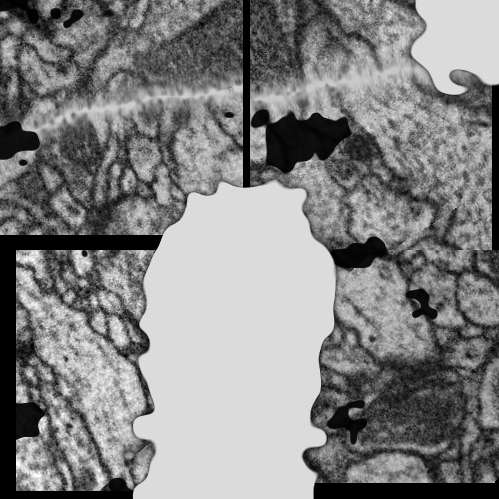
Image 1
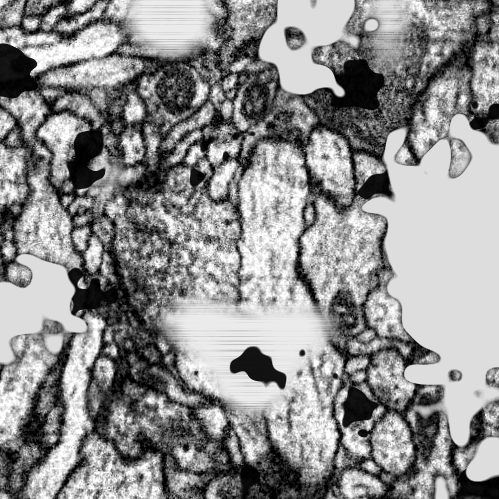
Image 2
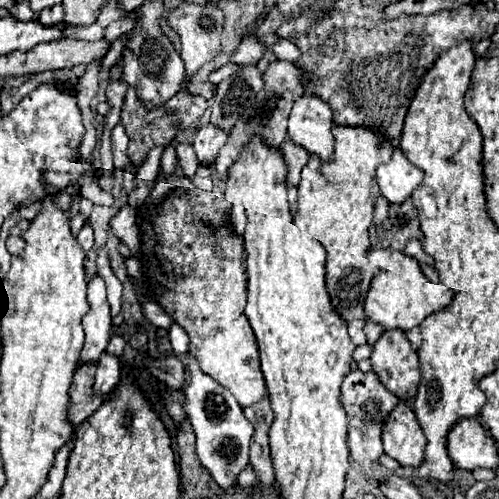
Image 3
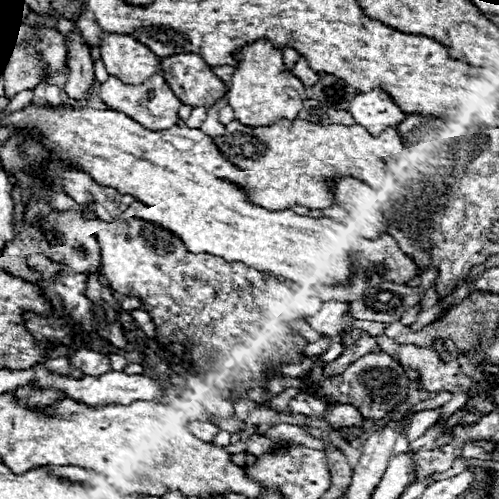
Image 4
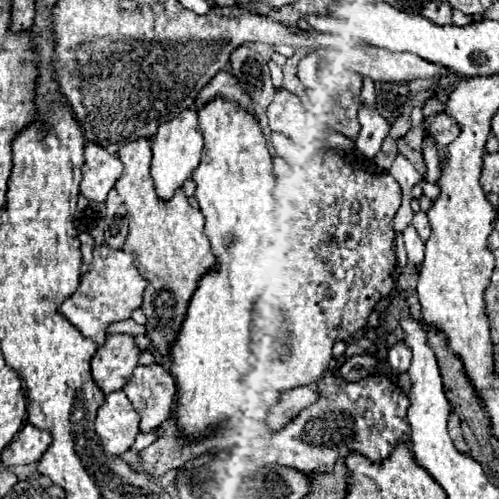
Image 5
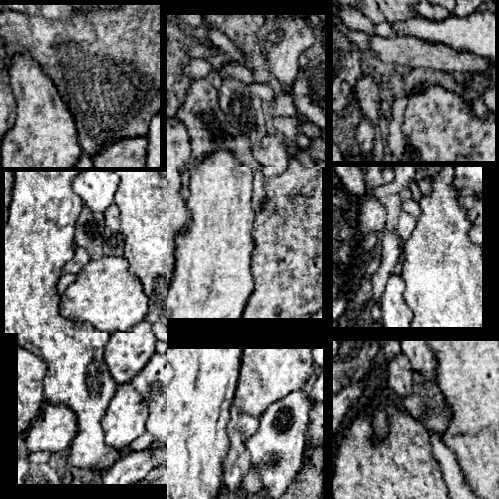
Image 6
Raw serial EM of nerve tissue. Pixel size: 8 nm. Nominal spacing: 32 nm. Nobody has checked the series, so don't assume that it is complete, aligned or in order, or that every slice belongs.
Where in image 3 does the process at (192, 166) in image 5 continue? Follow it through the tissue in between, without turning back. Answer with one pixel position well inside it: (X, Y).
(310, 121)

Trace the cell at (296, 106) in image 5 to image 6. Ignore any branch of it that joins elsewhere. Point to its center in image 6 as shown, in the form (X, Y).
(271, 155)

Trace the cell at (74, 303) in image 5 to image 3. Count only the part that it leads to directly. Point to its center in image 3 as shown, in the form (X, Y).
(401, 298)

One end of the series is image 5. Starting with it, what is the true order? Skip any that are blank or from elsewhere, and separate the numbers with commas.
5, 1, 2, 4, 6, 3

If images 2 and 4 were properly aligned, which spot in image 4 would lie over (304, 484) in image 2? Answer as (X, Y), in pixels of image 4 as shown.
(65, 135)

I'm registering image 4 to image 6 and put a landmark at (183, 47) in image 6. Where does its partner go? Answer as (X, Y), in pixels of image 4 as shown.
(456, 262)

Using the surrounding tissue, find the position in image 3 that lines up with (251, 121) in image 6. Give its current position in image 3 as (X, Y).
(227, 103)

